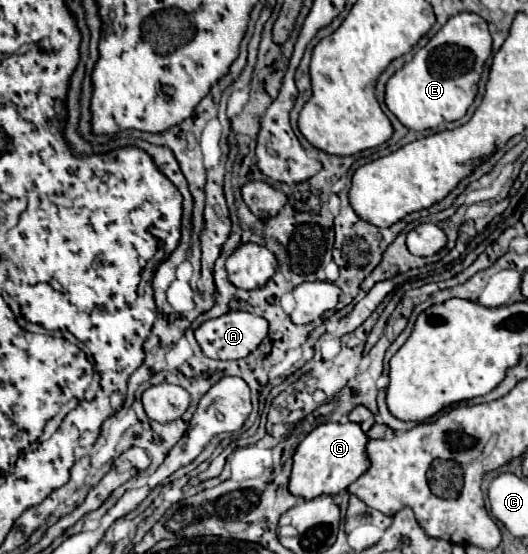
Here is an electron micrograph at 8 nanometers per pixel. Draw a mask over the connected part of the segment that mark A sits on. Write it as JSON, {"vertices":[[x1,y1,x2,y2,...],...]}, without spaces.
{"vertices":[[230,311,218,319,210,319,206,323,202,323,196,331,196,341,202,347,202,353,210,359,242,359,248,353,252,353,260,341,268,335,268,321,246,313,246,311]]}

